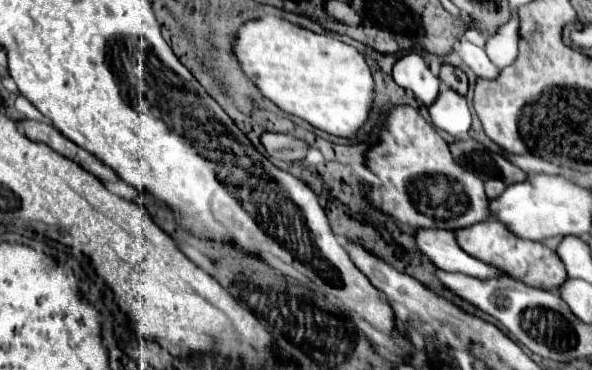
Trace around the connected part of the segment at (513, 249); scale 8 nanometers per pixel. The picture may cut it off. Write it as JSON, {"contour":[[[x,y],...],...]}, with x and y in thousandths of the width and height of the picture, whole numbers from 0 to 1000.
{"contour":[[[834,592],[811,597],[797,614],[767,624],[767,635],[784,678],[791,678],[794,689],[801,689],[818,711],[831,711],[858,732],[868,754],[878,754],[889,770],[932,786],[932,781],[943,781],[953,754],[959,754],[953,711],[939,678],[922,668],[916,651],[895,651],[895,646],[878,646],[875,635],[865,635],[865,624],[851,614],[851,603],[834,603]]]}

